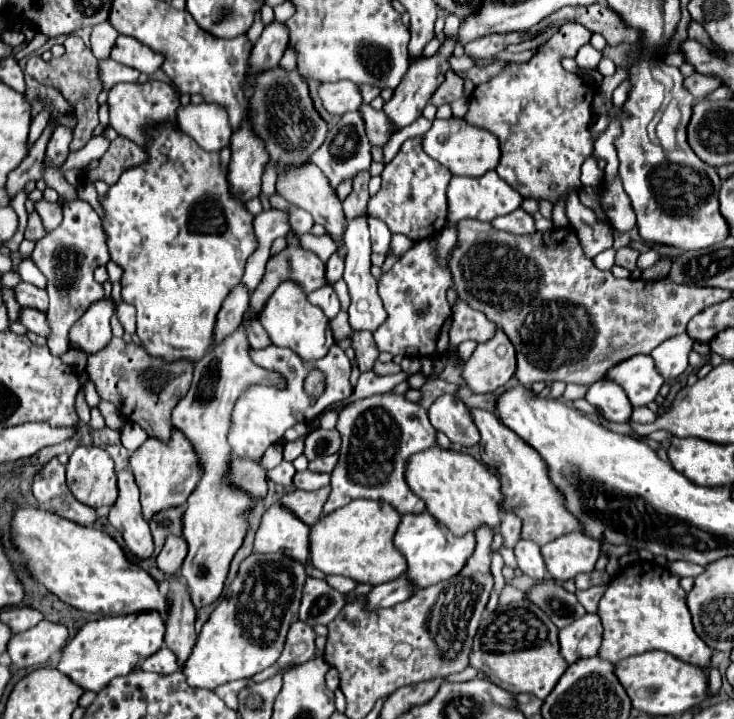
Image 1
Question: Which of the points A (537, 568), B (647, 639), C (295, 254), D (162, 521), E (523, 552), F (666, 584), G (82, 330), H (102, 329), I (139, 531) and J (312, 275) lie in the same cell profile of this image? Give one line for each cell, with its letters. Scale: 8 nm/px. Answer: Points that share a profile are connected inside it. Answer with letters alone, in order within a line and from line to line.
A E
B F
C J
D
G H
I

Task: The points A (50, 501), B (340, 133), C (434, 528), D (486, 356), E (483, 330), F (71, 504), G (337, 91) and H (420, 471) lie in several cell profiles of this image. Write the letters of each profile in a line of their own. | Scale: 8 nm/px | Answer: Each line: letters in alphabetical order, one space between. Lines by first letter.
A F
B
C
D
E
G
H

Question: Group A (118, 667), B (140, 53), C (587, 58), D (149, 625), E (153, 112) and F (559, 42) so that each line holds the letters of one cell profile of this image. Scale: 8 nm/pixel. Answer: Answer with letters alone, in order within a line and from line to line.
A D
B
C
E
F

